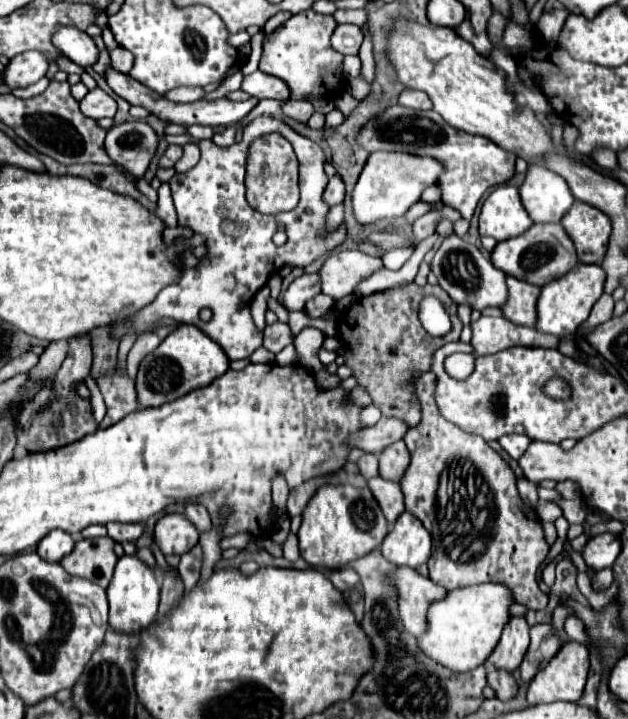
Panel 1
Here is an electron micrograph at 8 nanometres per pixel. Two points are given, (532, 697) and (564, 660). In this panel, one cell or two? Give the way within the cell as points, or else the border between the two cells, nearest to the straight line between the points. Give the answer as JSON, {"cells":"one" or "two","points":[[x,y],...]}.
{"cells":"one","points":[[547,677]]}

